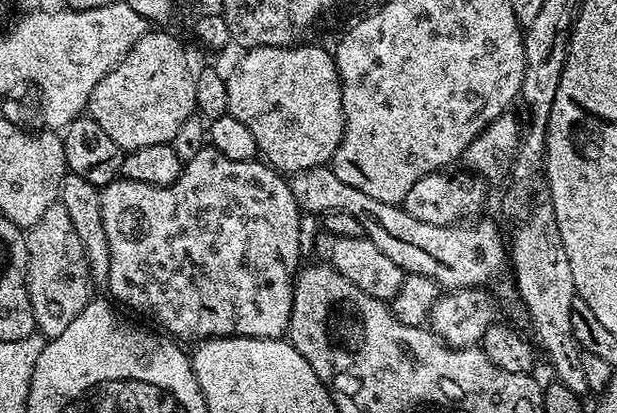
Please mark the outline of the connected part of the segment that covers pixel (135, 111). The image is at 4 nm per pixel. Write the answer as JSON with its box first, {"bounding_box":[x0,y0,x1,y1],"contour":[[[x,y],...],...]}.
{"bounding_box":[89,29,195,153],"contour":[[[148,29],[129,49],[125,56],[108,75],[93,89],[89,114],[92,119],[109,133],[113,141],[124,153],[145,149],[145,145],[161,145],[171,143],[179,135],[179,130],[187,123],[187,118],[195,111],[195,81],[193,67],[187,64],[187,55],[183,47],[167,32],[167,29]]]}

